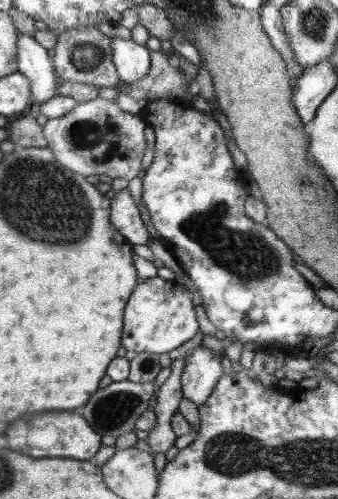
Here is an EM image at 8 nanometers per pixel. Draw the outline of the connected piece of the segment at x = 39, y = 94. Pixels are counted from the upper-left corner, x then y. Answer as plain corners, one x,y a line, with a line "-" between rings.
19,32
18,47
18,71
27,76
31,84
31,102
36,112
39,105
56,96
56,82
60,78
52,67
47,49
34,37

